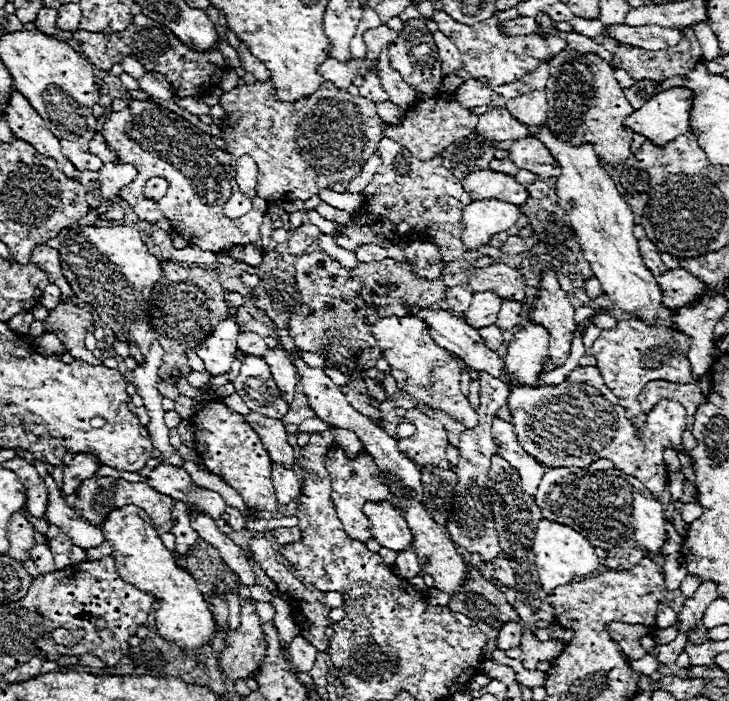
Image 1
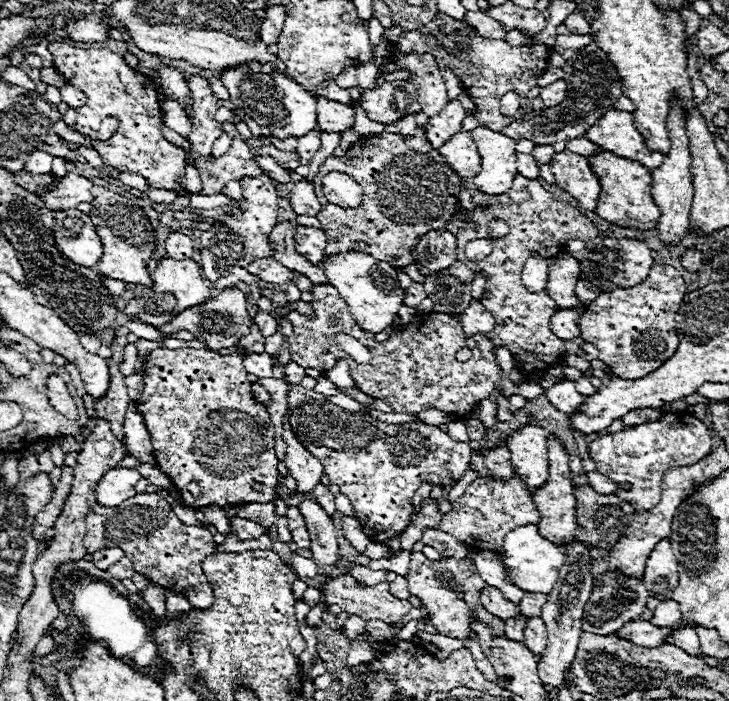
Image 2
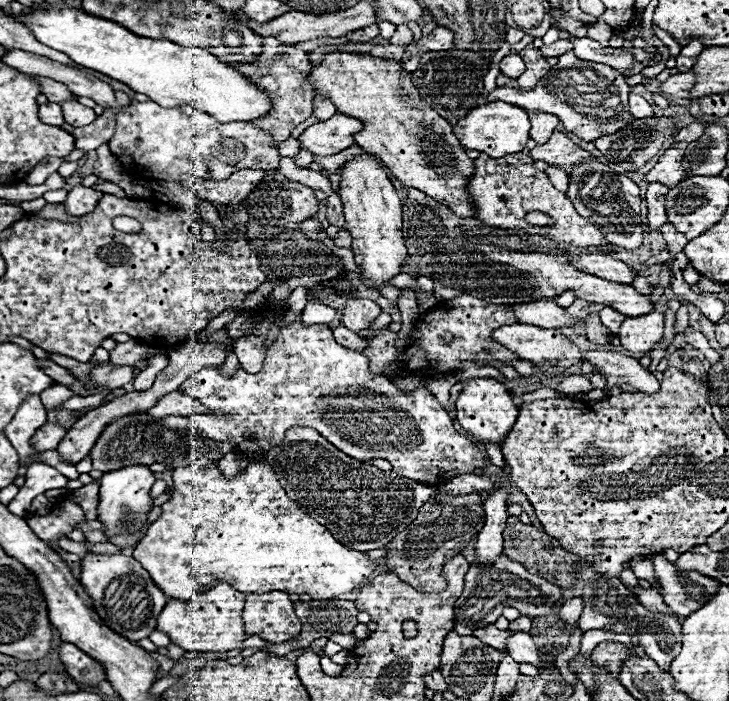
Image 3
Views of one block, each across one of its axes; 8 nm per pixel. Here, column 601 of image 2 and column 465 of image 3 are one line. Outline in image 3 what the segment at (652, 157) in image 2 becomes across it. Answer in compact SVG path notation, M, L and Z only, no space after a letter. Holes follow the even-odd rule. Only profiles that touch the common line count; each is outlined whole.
M502 100L488 102L486 106L478 106L470 110L470 114L454 126L454 134L458 136L464 148L486 152L492 158L502 158L506 154L518 154L526 148L526 142L530 140L528 110L502 102Z

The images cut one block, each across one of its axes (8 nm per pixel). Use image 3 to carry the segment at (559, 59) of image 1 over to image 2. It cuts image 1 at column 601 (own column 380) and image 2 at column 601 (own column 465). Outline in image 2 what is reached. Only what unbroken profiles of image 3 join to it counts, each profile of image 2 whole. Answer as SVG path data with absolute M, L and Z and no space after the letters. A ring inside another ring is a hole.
M602 150L596 156L586 158L600 182L600 196L598 196L598 206L596 214L608 222L620 224L620 226L630 226L630 228L640 228L640 230L650 230L656 228L658 218L660 218L660 208L656 206L652 194L650 194L650 170L638 162L624 160L608 150Z

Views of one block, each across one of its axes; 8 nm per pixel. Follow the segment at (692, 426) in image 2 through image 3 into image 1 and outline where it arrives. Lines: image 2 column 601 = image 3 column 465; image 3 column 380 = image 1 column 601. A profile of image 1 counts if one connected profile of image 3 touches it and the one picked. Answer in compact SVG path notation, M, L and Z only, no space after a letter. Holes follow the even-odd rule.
M578 366L558 386L514 386L506 404L512 410L512 424L520 446L540 464L550 468L586 468L606 458L614 462L616 470L638 478L656 498L666 490L668 468L662 458L662 446L654 440L646 440L642 430L632 428L624 416L624 408L618 406L618 398L604 384L598 368Z

